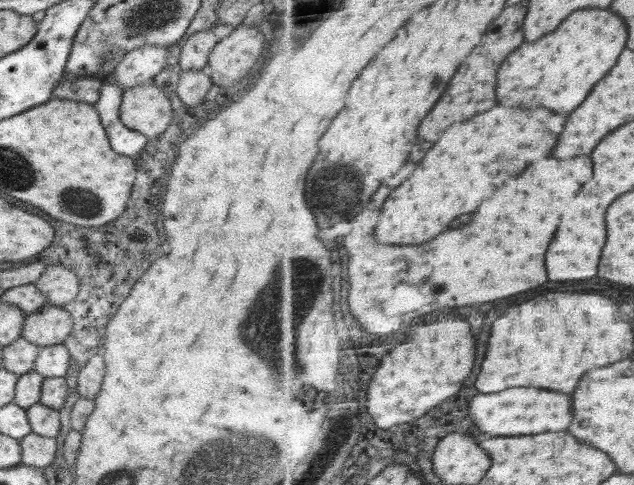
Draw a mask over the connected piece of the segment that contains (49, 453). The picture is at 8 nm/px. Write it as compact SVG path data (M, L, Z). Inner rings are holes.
M30 432L19 439L22 447L21 463L32 467L48 467L56 457L56 438L42 437Z

